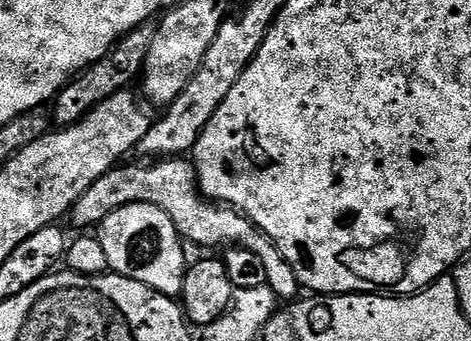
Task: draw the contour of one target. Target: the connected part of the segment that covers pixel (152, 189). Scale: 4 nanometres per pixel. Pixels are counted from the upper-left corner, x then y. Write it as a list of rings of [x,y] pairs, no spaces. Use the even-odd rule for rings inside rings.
[[[165,157],[160,161],[153,161],[150,167],[125,167],[118,165],[111,168],[79,201],[73,206],[71,220],[81,229],[96,228],[115,209],[125,207],[129,203],[153,203],[171,217],[178,233],[190,244],[198,243],[201,247],[245,247],[255,253],[267,265],[268,286],[273,288],[278,300],[293,301],[298,298],[303,284],[299,278],[298,268],[292,267],[281,254],[281,250],[265,236],[265,232],[257,230],[257,226],[245,218],[239,211],[228,205],[222,205],[214,200],[206,199],[201,194],[197,182],[197,168],[185,157]],[[93,227],[93,228],[89,228]],[[190,239],[190,240],[189,240]]]

